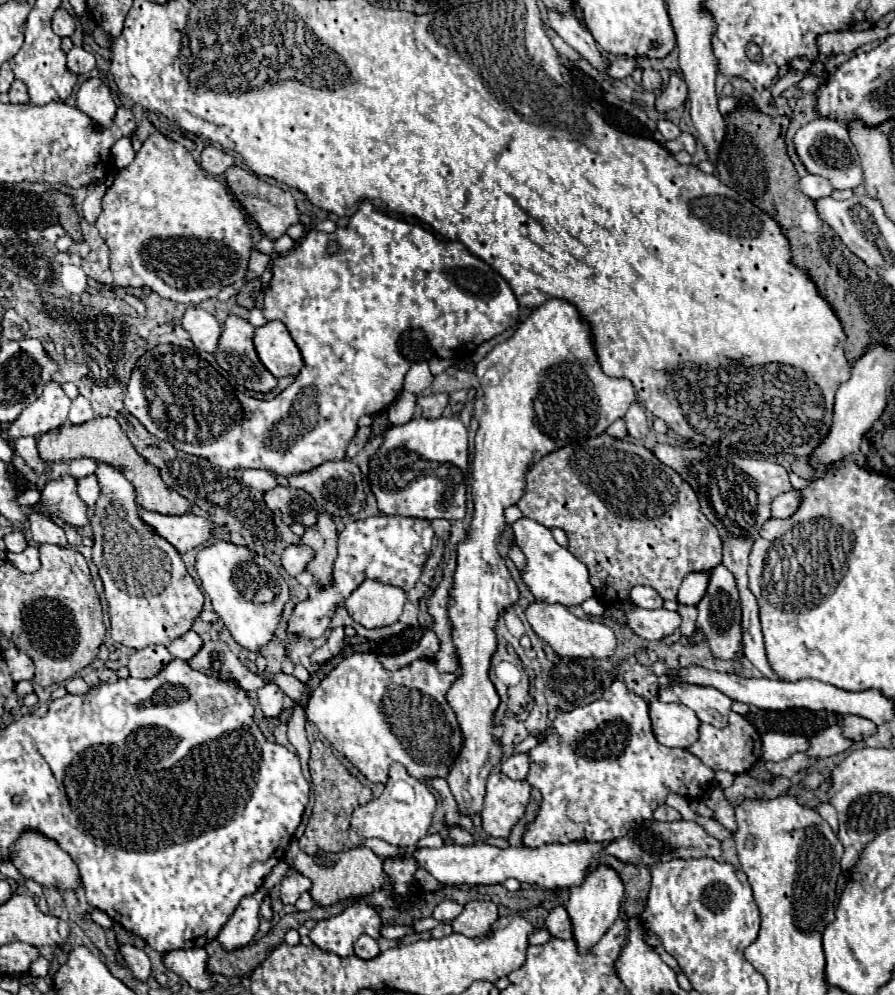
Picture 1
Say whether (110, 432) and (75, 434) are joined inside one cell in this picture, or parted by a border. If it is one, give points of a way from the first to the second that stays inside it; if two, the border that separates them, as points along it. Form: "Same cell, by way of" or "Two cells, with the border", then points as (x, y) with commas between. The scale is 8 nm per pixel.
Same cell, by way of (94, 438)

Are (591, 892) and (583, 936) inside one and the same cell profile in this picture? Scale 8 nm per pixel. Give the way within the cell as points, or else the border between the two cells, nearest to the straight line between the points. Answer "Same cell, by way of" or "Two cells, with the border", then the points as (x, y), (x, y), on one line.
Same cell, by way of (589, 915)

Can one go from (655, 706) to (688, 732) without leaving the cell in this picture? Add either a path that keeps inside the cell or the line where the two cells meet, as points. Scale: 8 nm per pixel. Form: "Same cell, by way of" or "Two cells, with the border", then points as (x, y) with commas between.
Same cell, by way of (672, 723)

